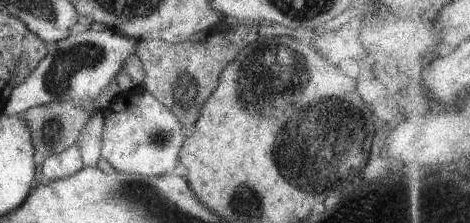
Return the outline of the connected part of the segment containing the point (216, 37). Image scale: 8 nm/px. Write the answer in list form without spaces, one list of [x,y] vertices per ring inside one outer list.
[[[240,21],[226,30],[209,31],[207,36],[197,42],[191,39],[179,42],[178,44],[168,44],[163,40],[147,40],[137,42],[135,56],[140,59],[143,69],[143,89],[148,91],[157,101],[174,113],[176,120],[187,130],[198,118],[203,102],[209,97],[209,94],[215,89],[220,74],[230,61],[238,55],[241,49],[248,43],[258,38],[257,26],[255,23]]]

